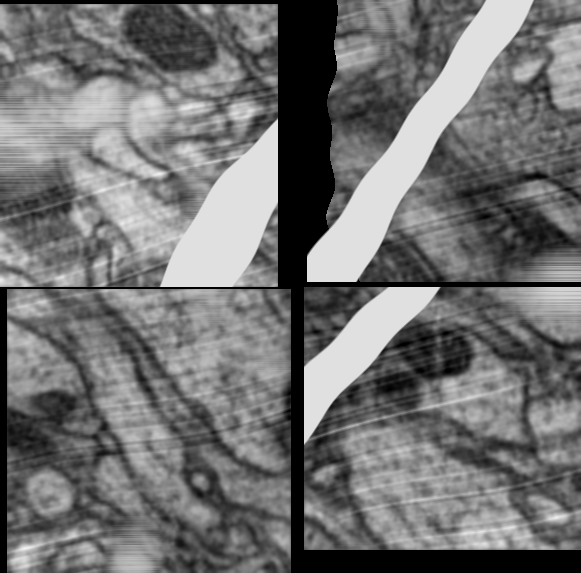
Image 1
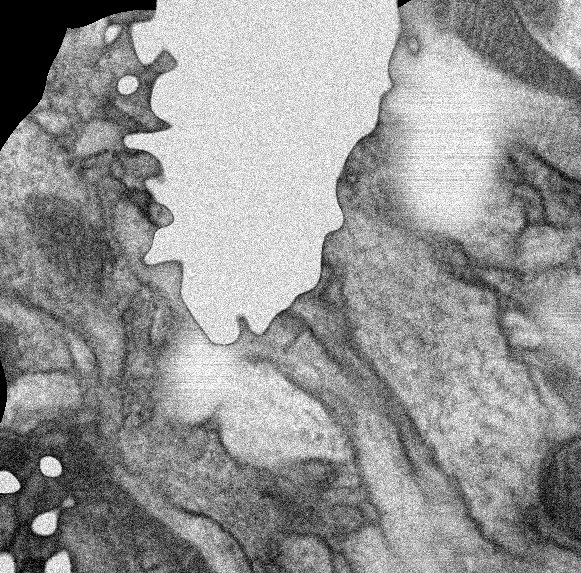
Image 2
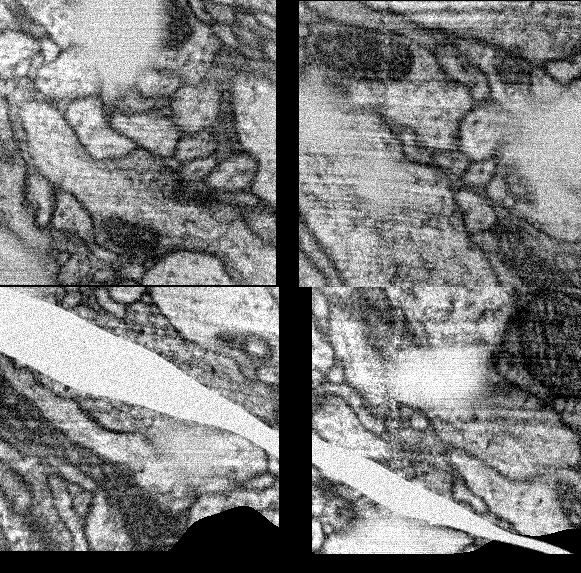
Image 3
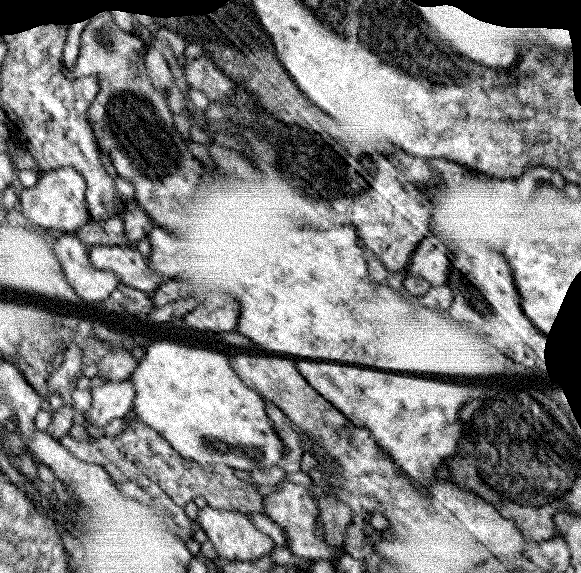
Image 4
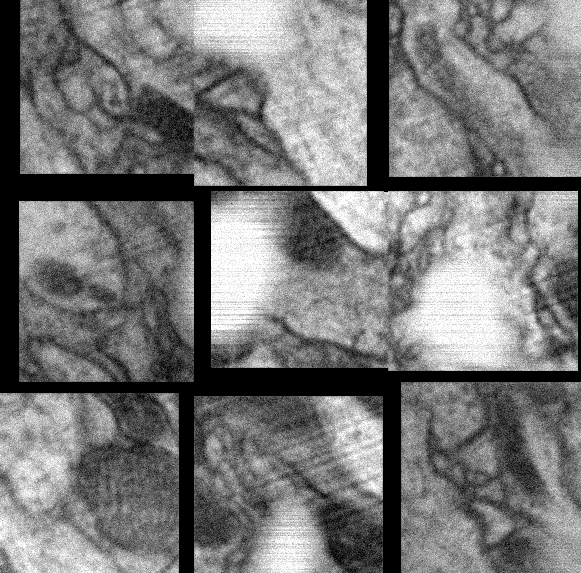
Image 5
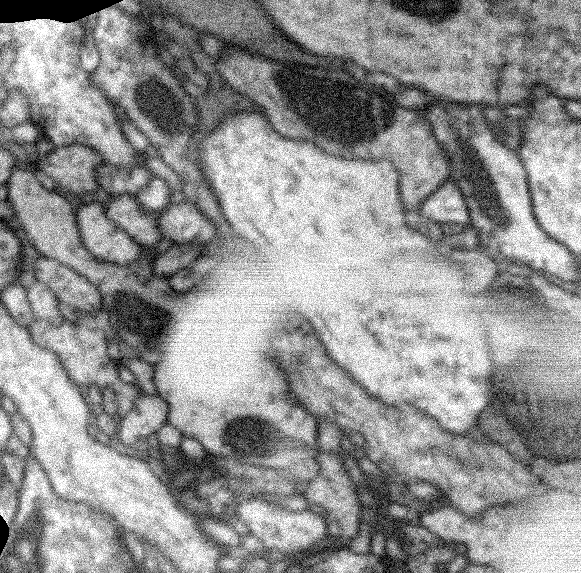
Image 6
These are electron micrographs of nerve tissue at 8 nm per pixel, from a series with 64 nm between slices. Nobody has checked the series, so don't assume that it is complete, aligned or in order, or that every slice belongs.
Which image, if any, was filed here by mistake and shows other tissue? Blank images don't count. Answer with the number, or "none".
none

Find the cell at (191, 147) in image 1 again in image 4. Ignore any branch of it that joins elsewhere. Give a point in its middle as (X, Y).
(133, 270)

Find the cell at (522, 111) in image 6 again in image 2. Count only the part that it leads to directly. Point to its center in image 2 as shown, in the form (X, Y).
(541, 247)

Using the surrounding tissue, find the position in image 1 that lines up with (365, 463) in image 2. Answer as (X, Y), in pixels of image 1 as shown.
(100, 395)

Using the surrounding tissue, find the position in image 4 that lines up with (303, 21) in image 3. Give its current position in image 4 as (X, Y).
(271, 136)

